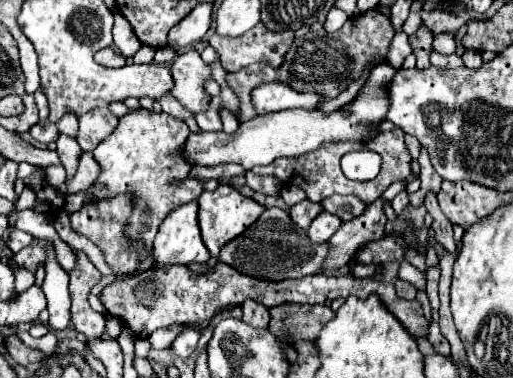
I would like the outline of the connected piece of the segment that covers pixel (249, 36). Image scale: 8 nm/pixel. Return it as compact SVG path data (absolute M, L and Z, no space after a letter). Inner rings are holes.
M256 24L250 32L238 38L214 34L210 44L218 50L222 66L228 72L238 72L254 62L270 62L278 68L292 40L294 32L266 32L264 24Z

